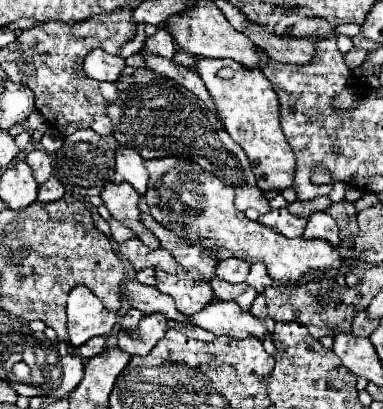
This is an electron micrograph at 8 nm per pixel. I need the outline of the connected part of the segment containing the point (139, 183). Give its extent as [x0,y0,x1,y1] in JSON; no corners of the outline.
[114,148,148,194]

